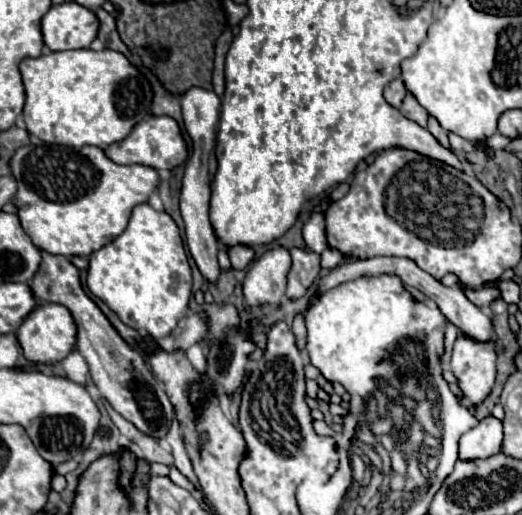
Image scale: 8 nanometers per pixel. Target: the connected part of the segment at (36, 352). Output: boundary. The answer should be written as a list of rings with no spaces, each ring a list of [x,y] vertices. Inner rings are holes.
[[[40,304],[18,328],[18,342],[24,350],[26,360],[36,364],[56,364],[64,360],[76,348],[76,326],[74,318],[62,304]]]

